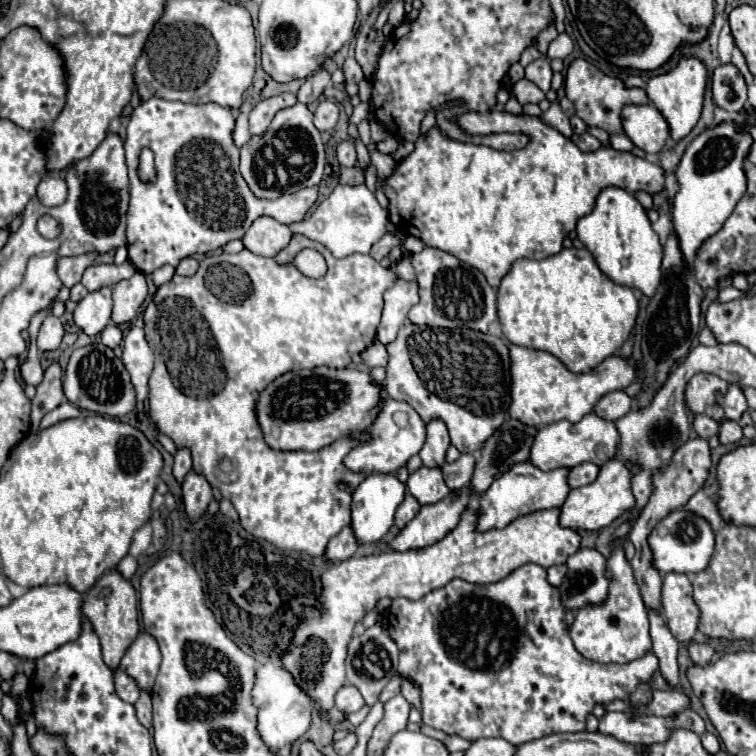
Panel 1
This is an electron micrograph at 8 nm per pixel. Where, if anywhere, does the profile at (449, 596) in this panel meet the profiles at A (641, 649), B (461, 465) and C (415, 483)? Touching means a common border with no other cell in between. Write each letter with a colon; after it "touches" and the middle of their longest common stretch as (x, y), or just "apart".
A: touches (598, 661)
B: apart
C: apart

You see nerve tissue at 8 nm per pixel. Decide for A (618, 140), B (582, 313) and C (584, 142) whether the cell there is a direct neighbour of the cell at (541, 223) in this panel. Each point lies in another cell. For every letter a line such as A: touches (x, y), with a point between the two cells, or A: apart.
A: touches (618, 149)
B: touches (526, 258)
C: touches (581, 149)

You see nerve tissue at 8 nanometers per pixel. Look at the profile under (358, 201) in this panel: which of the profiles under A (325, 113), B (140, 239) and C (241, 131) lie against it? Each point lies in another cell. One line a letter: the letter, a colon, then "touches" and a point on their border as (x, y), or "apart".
A: apart
B: touches (298, 221)
C: apart

